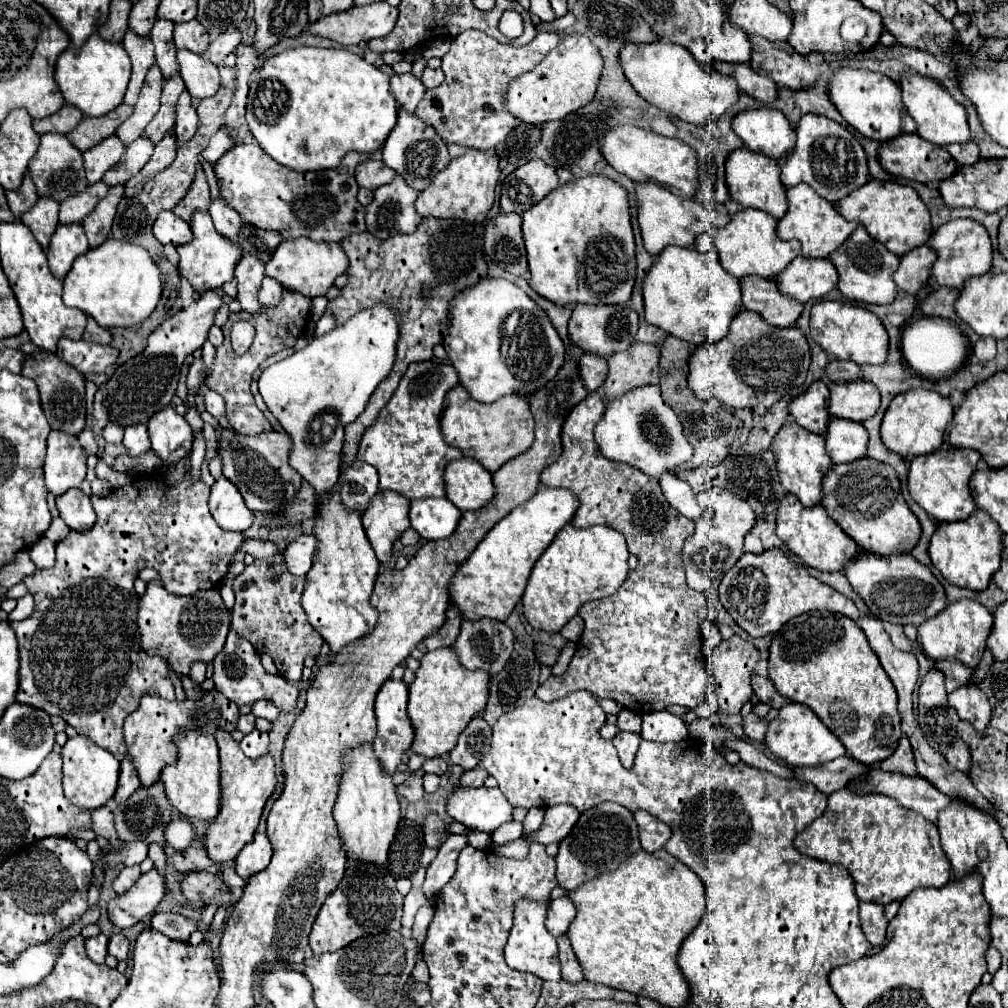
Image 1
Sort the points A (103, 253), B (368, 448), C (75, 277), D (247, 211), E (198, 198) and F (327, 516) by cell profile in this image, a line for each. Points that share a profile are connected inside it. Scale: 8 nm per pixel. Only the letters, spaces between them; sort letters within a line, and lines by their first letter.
A C
B
D
E
F

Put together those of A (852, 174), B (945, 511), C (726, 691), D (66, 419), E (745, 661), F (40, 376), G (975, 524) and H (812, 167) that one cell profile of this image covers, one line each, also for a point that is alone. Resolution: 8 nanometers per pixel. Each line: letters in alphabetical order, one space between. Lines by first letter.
A H
B
C E
D F
G

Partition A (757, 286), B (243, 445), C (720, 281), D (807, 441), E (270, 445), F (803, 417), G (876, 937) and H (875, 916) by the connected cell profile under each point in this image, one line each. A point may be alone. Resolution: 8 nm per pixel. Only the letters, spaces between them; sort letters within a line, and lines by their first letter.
A
B E
C
D
F
G H

